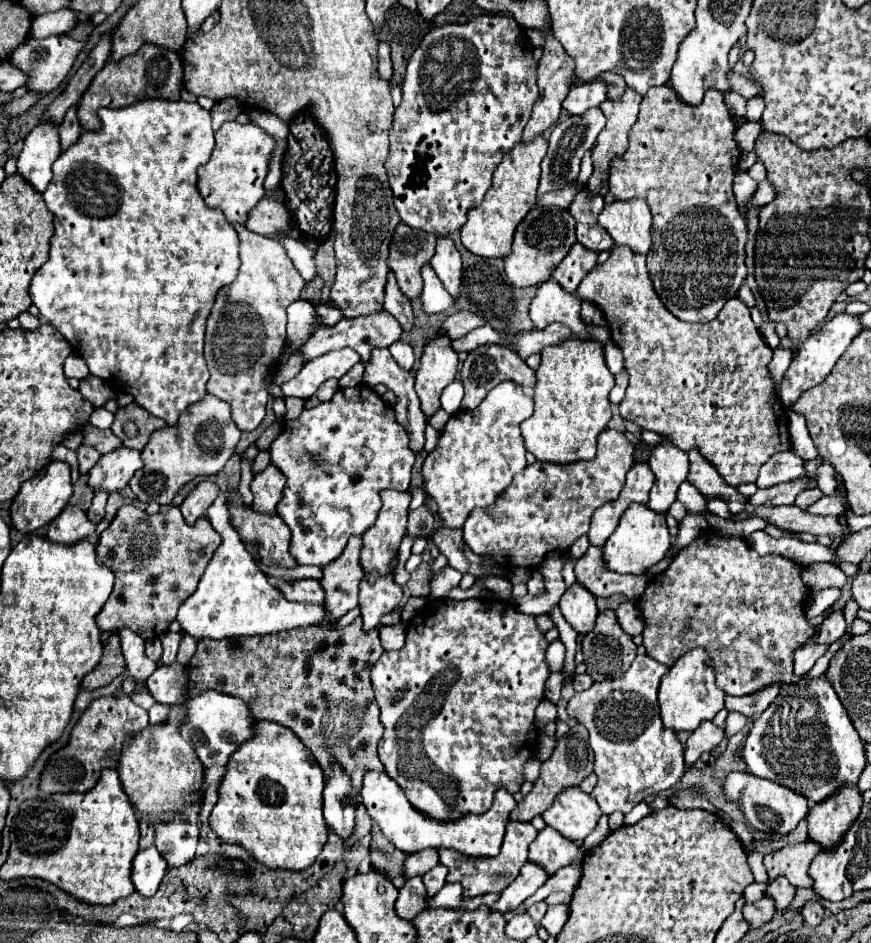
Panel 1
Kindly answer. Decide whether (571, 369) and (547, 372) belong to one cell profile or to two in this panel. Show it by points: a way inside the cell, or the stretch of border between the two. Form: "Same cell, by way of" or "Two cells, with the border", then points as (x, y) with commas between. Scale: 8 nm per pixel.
Same cell, by way of (558, 377)

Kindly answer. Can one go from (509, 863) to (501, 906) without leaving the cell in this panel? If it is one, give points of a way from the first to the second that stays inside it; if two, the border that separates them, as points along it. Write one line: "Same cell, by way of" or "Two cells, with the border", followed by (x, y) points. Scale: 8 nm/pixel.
Two cells, with the border (501, 893), (513, 880), (516, 880), (520, 869), (523, 867), (523, 864), (527, 863), (528, 859)

